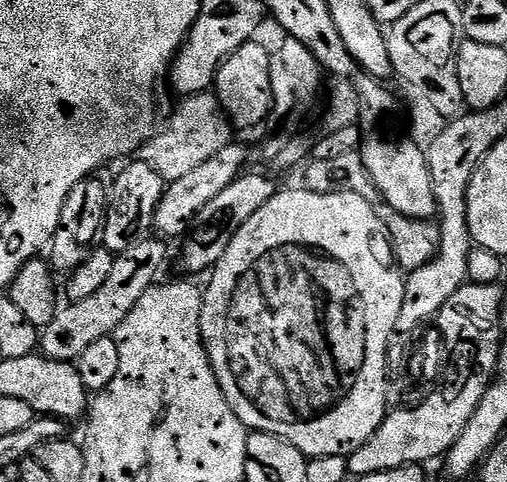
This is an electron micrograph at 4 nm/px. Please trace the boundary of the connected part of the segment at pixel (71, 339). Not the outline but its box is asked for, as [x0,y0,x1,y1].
[41,237,167,363]

